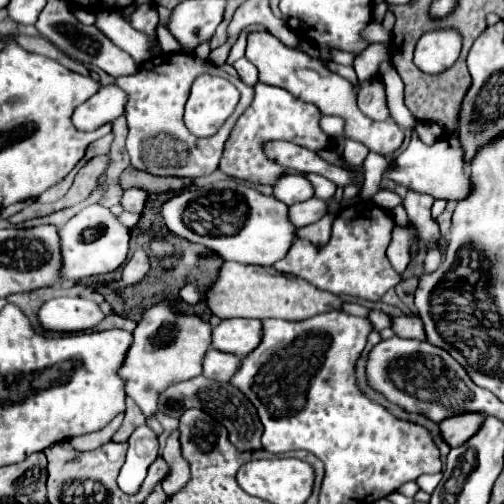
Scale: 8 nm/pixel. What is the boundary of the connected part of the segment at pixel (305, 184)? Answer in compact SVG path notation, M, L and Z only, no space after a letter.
M285 174L279 178L279 182L273 188L273 194L277 200L285 202L287 206L295 202L303 202L313 198L313 186L311 182L301 174Z

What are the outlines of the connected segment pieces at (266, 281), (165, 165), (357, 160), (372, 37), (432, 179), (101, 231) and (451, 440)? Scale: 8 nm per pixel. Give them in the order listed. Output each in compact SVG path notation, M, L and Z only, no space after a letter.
M225 262L217 282L209 290L209 308L219 318L281 318L281 320L305 320L321 312L339 310L343 300L331 292L323 292L299 276L269 274L275 268Z
M161 52L149 58L147 62L139 64L135 74L117 78L117 84L127 92L129 98L125 106L127 126L131 126L131 134L127 134L127 152L131 156L133 168L155 176L179 176L179 178L197 178L217 170L223 142L231 134L237 118L251 106L253 88L227 72L219 72L241 92L237 112L223 124L223 128L213 138L195 138L183 124L183 106L189 96L193 80L203 72L213 72L213 68L209 66L209 62L197 58L195 54Z
M345 140L343 146L345 146L343 148L343 158L351 166L361 166L363 160L365 160L365 156L369 154L369 150L363 144L353 140Z
M371 22L365 30L363 30L363 36L369 40L369 42L391 42L391 32L383 28L383 24L379 22Z
M413 130L411 134L411 144L407 146L407 150L397 156L395 164L387 170L387 176L397 182L403 184L405 188L413 188L417 192L423 194L431 194L435 198L443 198L443 200L463 200L471 194L473 184L471 184L471 174L469 174L469 164L463 158L463 146L459 144L459 136L451 134L449 138L441 138L435 144L427 146L419 140L417 132Z
M101 204L83 208L61 228L61 254L65 280L81 280L87 276L113 272L127 260L127 252L129 252L129 228L119 224L117 216L113 216Z
M465 412L459 416L451 416L439 424L441 434L451 448L461 446L481 428L483 418L485 418L485 414L479 414L479 412Z

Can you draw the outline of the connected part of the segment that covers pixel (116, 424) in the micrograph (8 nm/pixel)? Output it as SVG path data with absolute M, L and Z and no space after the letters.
M124 413L118 414L105 428L91 434L71 438L70 443L77 451L95 450L99 446L111 441L111 438L121 426L123 419Z

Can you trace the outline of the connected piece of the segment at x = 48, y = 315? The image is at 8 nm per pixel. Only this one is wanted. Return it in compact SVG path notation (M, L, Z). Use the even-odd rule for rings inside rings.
M55 298L41 306L39 320L43 328L55 332L81 332L95 328L105 314L99 304L85 298Z

